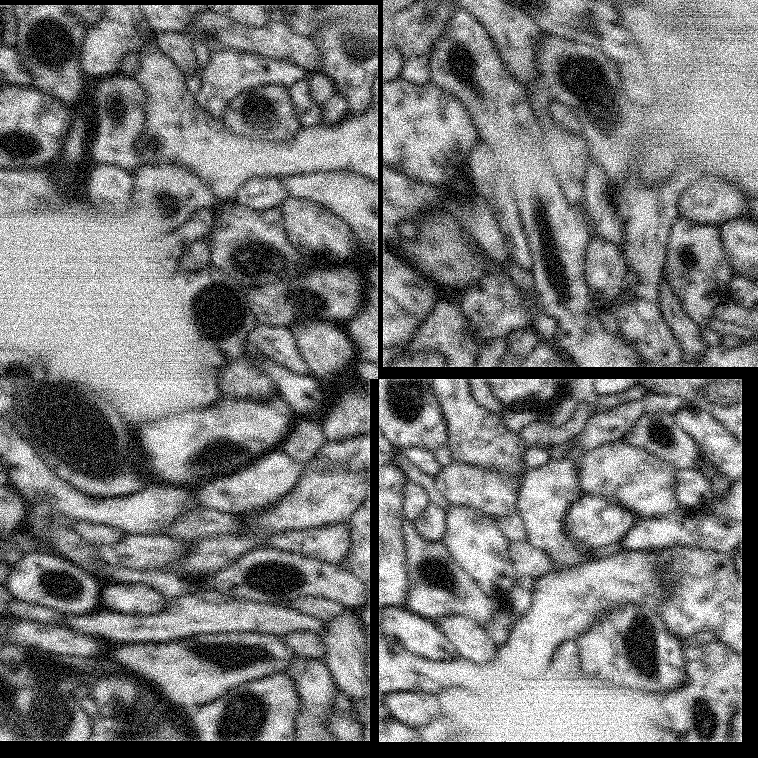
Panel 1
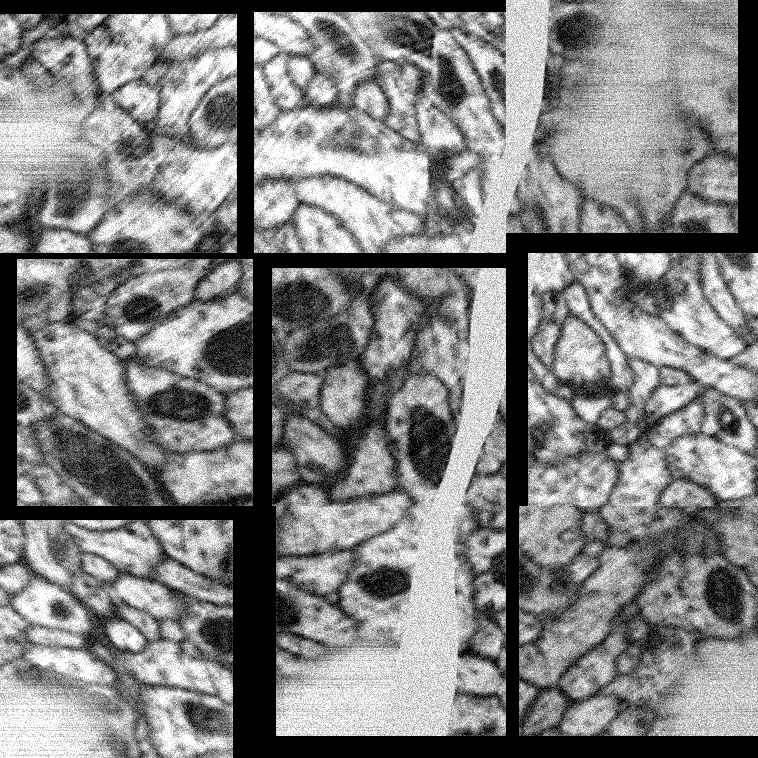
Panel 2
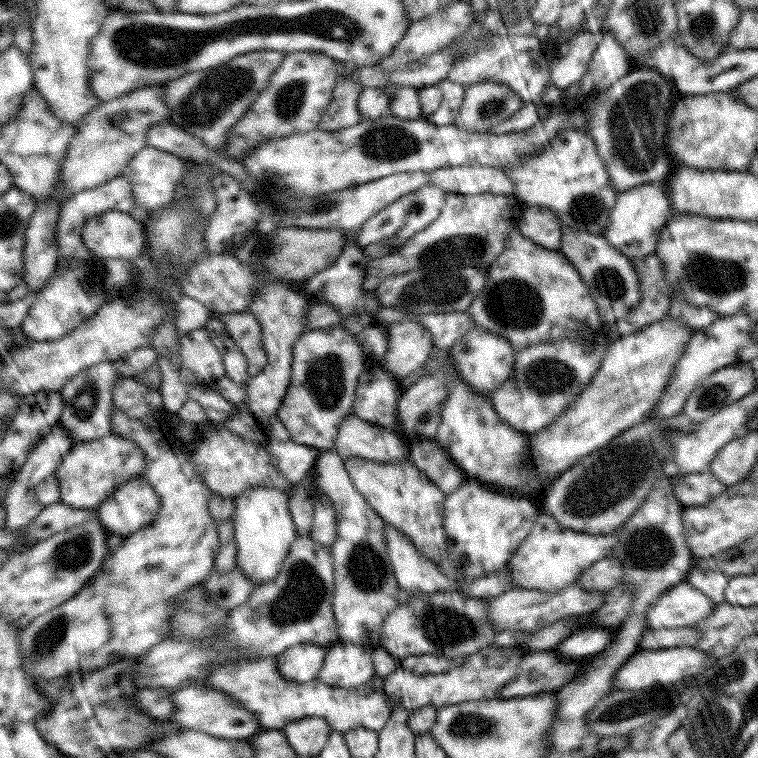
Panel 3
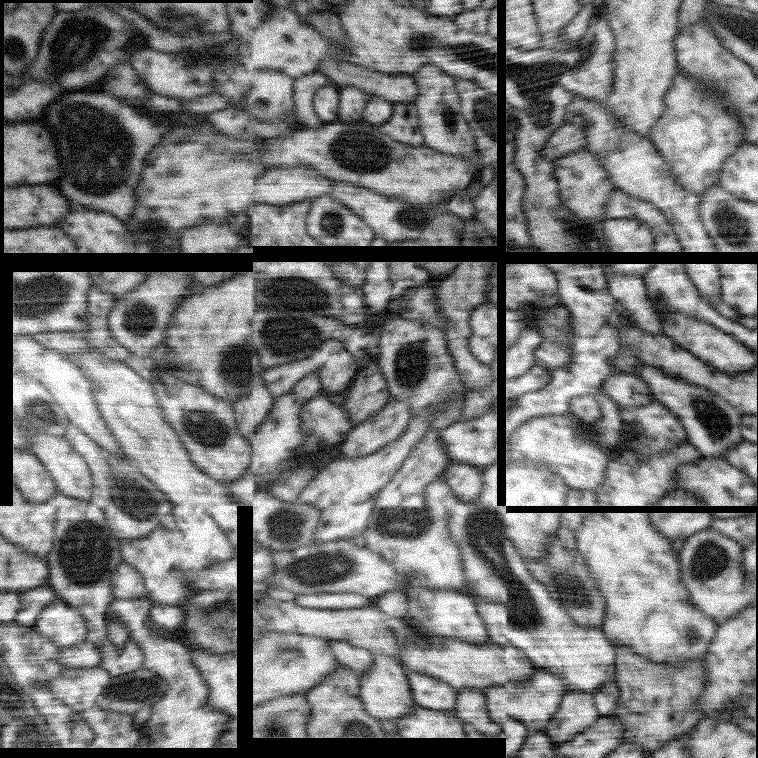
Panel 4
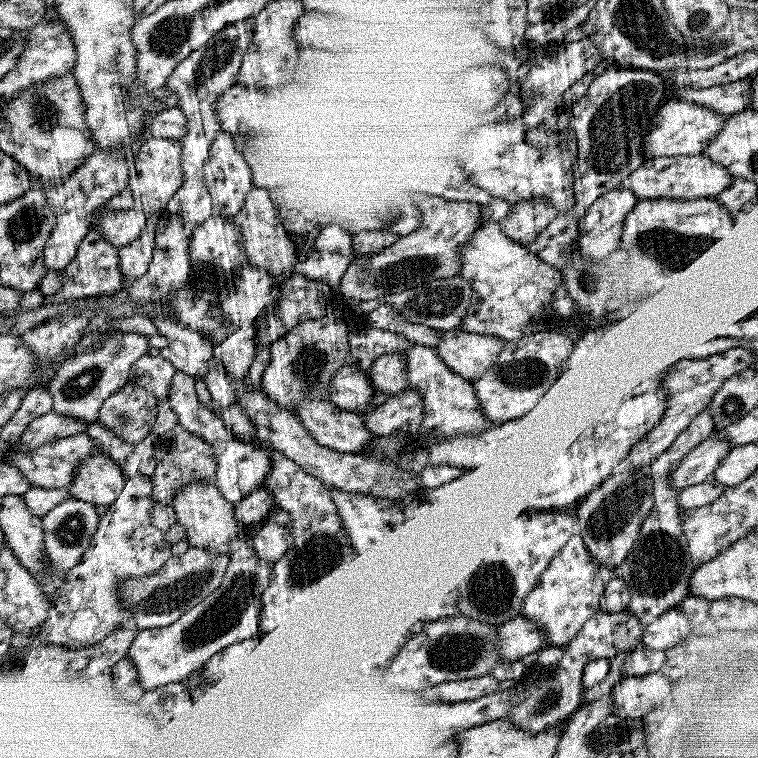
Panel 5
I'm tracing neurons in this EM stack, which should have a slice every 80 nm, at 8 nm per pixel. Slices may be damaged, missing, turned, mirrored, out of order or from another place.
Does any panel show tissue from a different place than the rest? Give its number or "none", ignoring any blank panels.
none

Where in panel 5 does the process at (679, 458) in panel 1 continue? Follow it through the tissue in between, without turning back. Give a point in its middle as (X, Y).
(78, 390)

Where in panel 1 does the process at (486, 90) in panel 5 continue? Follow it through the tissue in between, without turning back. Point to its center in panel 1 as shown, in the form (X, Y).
(266, 113)

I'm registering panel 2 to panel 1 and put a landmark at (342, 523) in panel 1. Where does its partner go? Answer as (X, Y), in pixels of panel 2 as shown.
(332, 556)

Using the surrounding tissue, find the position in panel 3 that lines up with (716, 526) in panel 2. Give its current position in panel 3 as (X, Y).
(80, 570)

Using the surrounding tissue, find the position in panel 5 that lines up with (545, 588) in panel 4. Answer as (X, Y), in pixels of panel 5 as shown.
(198, 598)

